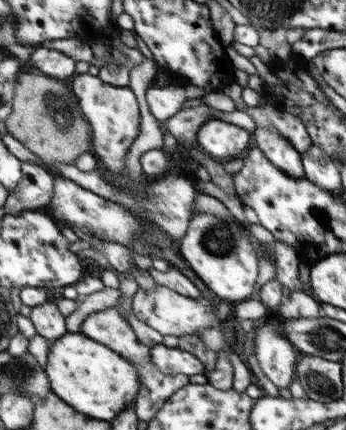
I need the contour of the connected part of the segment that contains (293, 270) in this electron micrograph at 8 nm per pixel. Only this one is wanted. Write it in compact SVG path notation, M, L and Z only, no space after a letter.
M279 240L274 241L271 248L275 257L276 280L291 291L304 291L304 286L299 281L301 258L298 253L291 246L287 246L287 244L279 242Z

